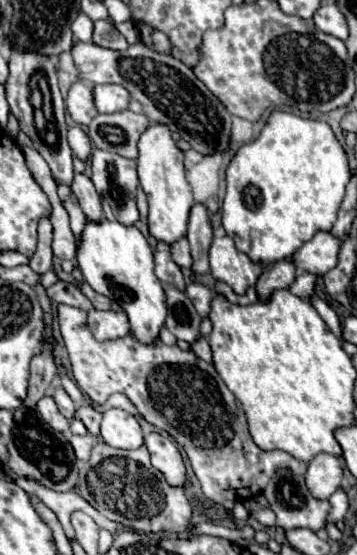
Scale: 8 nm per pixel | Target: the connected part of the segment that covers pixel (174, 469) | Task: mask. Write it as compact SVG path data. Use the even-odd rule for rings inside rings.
M148 433L144 437L144 445L150 451L152 465L166 477L166 481L170 485L180 485L180 487L188 485L182 455L180 455L180 451L172 439L168 439L162 433Z

